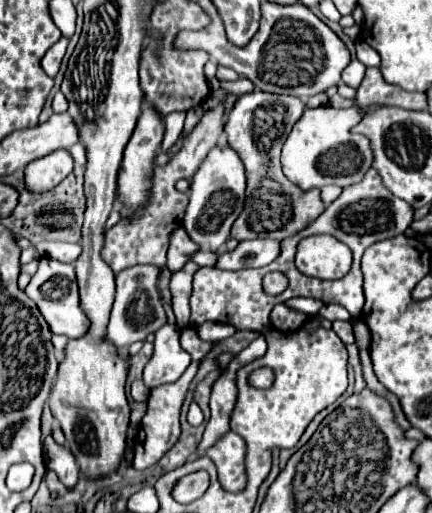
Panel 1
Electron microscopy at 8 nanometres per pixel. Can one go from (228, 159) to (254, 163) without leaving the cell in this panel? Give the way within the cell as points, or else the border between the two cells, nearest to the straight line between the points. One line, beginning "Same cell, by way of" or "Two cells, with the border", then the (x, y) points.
Two cells, with the border (228, 146), (234, 149), (235, 153), (241, 158), (246, 175), (244, 207), (242, 213), (237, 217), (232, 226), (230, 238)

